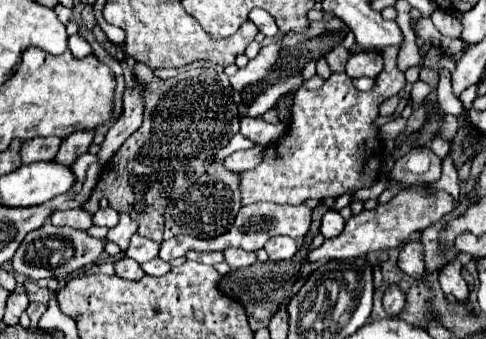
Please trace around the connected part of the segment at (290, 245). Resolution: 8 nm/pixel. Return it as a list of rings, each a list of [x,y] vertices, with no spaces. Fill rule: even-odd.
[[[277,236],[277,238],[269,238],[267,240],[265,250],[267,250],[267,254],[269,254],[271,260],[289,260],[297,252],[297,242],[293,238]]]

